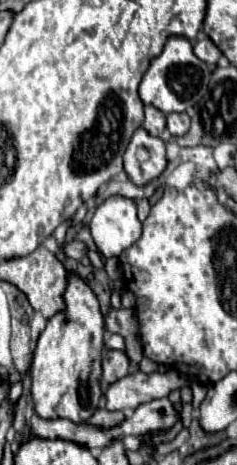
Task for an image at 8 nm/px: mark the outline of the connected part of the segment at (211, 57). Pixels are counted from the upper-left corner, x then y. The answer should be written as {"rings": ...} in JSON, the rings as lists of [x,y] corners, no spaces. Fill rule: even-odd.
{"rings":[[[211,39],[195,41],[193,51],[195,51],[195,55],[197,55],[201,61],[205,61],[205,63],[209,63],[209,65],[215,65],[215,63],[217,63],[217,59],[221,57],[221,51],[213,45],[213,41],[211,41]]]}

